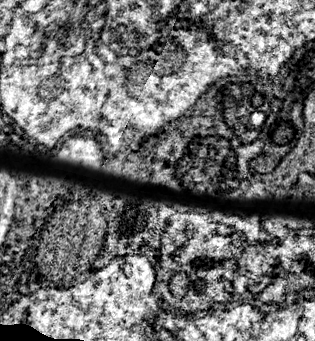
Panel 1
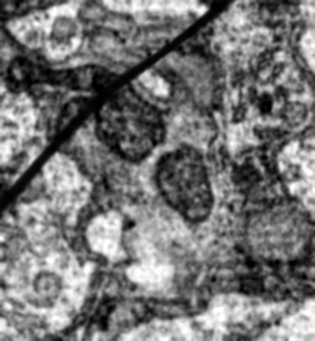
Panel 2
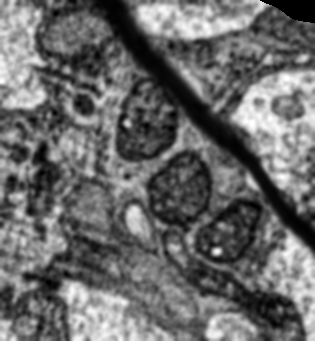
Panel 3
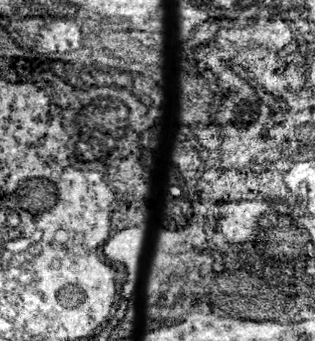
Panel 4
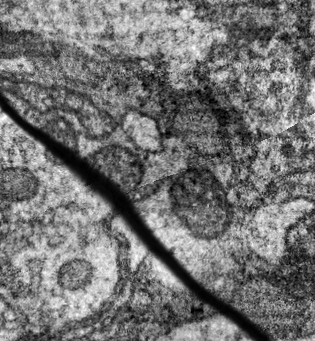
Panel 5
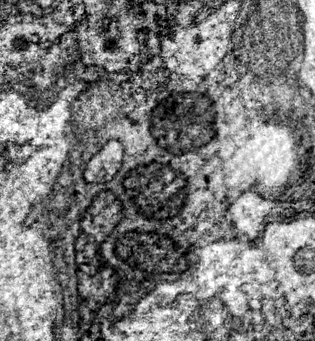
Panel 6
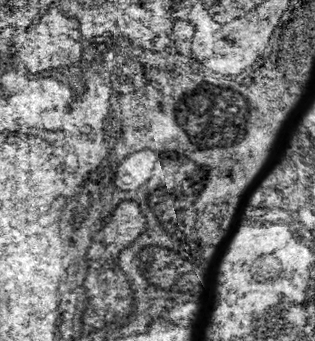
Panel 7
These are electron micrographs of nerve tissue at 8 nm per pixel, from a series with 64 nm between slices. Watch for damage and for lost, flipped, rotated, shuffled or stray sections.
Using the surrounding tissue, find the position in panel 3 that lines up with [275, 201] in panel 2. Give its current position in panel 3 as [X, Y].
[67, 68]

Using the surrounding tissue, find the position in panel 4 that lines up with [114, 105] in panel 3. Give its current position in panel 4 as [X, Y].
[199, 201]

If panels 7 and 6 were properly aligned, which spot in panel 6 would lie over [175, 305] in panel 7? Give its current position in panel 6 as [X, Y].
[166, 283]

